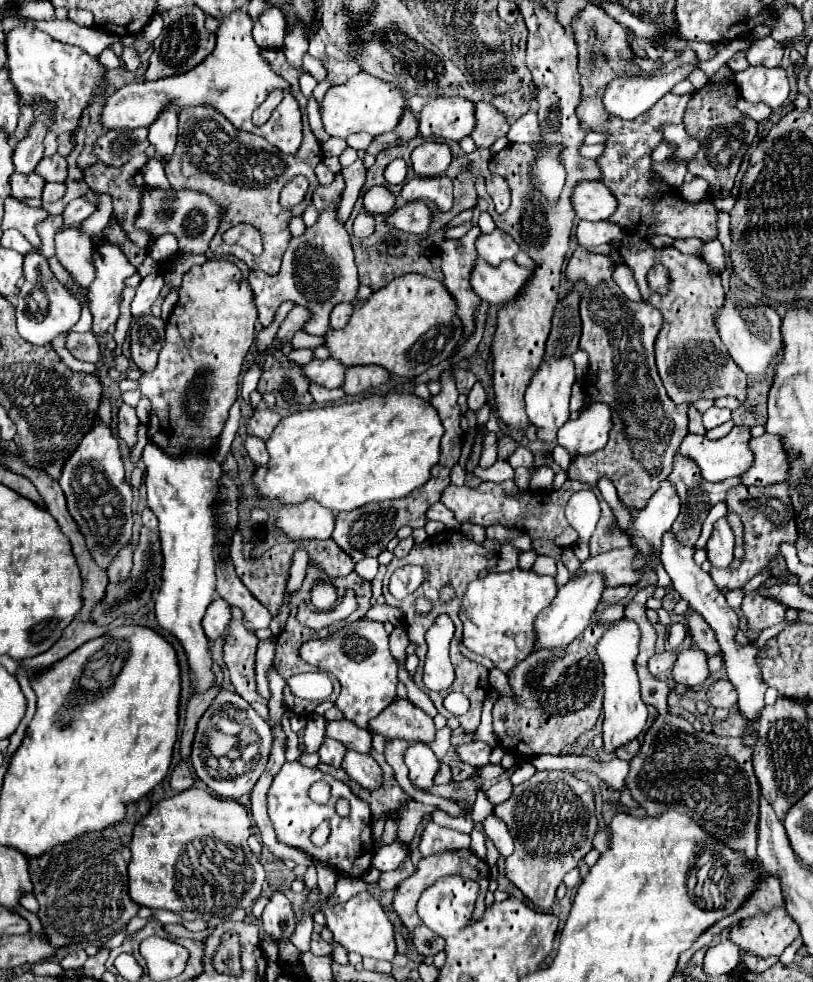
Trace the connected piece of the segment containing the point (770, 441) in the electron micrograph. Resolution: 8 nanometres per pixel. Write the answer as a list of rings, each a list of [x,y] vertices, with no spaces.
[[[763,434],[749,440],[753,452],[753,464],[743,474],[741,484],[745,486],[769,486],[787,480],[787,452],[783,450],[783,438],[775,434]]]

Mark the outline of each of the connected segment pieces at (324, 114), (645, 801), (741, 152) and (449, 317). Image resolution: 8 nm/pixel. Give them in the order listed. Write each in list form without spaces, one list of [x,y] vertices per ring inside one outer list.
[[[361,72],[353,78],[349,78],[341,86],[329,88],[325,92],[323,100],[319,102],[319,114],[321,114],[323,128],[329,136],[335,136],[335,138],[347,138],[355,132],[367,132],[373,136],[391,132],[397,126],[405,108],[407,108],[407,100],[399,88],[395,88],[367,72]]]
[[[655,586],[641,588],[637,592],[637,596],[633,598],[633,602],[625,608],[625,616],[633,618],[641,628],[639,656],[635,662],[635,668],[637,668],[639,680],[641,680],[641,696],[643,696],[645,704],[655,706],[659,712],[655,722],[651,724],[651,728],[645,732],[643,746],[639,748],[639,754],[635,758],[631,758],[631,762],[629,762],[631,768],[627,774],[627,790],[631,792],[633,800],[649,816],[659,816],[665,810],[677,810],[681,814],[687,814],[699,826],[703,826],[707,832],[711,832],[717,840],[725,842],[729,848],[733,848],[737,852],[745,852],[745,858],[749,862],[755,862],[755,858],[757,858],[757,852],[755,852],[757,822],[759,822],[759,782],[757,782],[757,776],[755,776],[755,770],[751,764],[751,750],[745,748],[739,738],[719,738],[715,734],[697,732],[691,726],[691,722],[687,722],[685,718],[669,714],[669,706],[667,706],[669,686],[667,686],[667,682],[661,682],[655,676],[651,676],[651,672],[647,670],[647,662],[655,654],[655,642],[657,642],[657,632],[645,616],[645,602],[653,596],[653,590],[655,590]]]
[[[707,84],[697,94],[691,96],[687,110],[685,110],[685,128],[691,136],[699,136],[701,150],[695,160],[689,164],[689,172],[695,176],[705,178],[711,184],[709,196],[725,198],[733,188],[733,180],[737,176],[739,164],[757,134],[757,122],[743,116],[735,108],[735,98],[739,96],[737,86],[731,84]]]
[[[405,274],[401,278],[395,278],[385,288],[373,292],[367,300],[363,300],[363,302],[359,300],[343,330],[329,328],[329,332],[325,332],[325,346],[331,354],[331,358],[339,360],[347,368],[375,364],[375,366],[387,368],[389,372],[393,372],[397,376],[413,378],[413,376],[423,374],[431,366],[441,364],[455,350],[455,344],[459,342],[459,338],[463,334],[463,326],[455,312],[457,312],[457,306],[441,282],[425,278],[421,274]]]

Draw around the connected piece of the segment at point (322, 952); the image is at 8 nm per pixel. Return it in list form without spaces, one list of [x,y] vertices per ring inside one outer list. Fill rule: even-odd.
[[[313,932],[313,936],[311,936],[311,952],[313,952],[315,956],[327,956],[327,954],[333,952],[333,948],[331,948],[331,944],[327,944],[317,932]]]

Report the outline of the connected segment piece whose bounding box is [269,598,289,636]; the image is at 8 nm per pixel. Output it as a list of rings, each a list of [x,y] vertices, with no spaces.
[[[285,598],[285,602],[283,602],[283,608],[281,608],[279,616],[275,616],[275,618],[271,620],[271,624],[269,624],[269,628],[273,630],[273,634],[275,634],[275,636],[277,636],[277,634],[283,630],[287,616],[289,616],[289,608],[287,608],[287,598]]]

